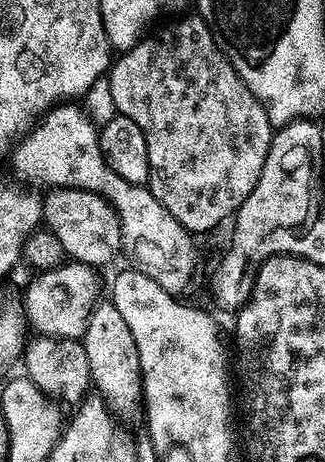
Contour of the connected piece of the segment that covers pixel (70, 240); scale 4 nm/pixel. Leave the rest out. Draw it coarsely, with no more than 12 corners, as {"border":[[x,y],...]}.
{"border":[[59,187],[44,227],[73,262],[103,269],[123,250],[122,223],[96,193]]}

